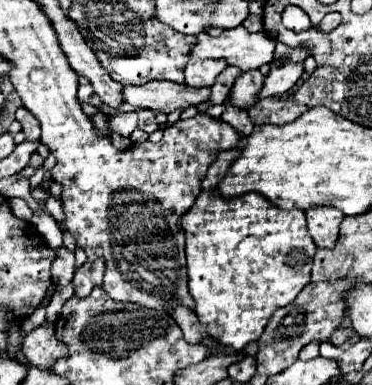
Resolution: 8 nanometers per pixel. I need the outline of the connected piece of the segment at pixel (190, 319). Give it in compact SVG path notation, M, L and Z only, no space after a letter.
M178 304L178 306L172 310L172 318L174 318L176 324L182 328L186 342L198 344L204 336L208 336L206 330L204 330L204 326L200 326L196 314L194 314L190 308L186 308L186 306L180 306L180 304Z

